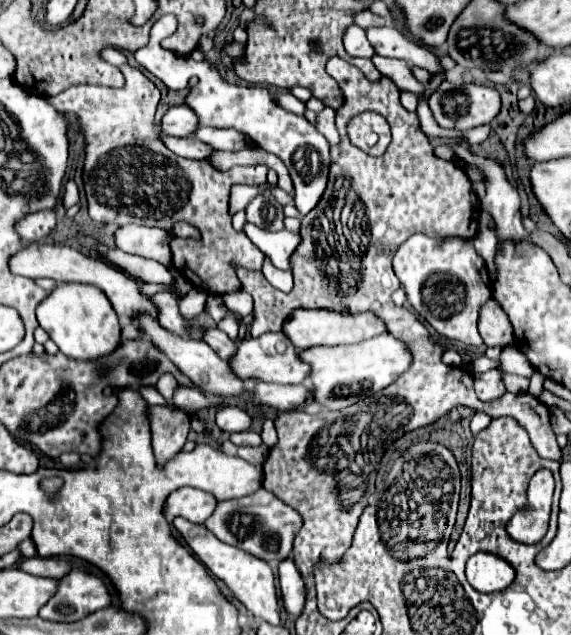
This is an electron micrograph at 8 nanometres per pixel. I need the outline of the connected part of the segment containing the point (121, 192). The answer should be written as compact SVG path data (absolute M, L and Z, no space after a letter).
M122 64L120 72L126 78L122 88L106 88L106 86L72 86L56 96L48 96L48 102L62 114L74 114L80 126L80 134L86 140L86 156L82 182L88 200L88 214L94 222L102 224L140 224L140 226L156 226L170 228L174 222L184 220L196 226L202 234L200 240L172 240L172 264L174 268L188 278L196 288L206 290L208 294L228 294L240 288L236 268L260 270L264 254L246 238L246 234L236 232L232 228L228 216L228 196L232 184L264 184L268 168L258 166L234 166L228 172L214 170L206 160L186 160L170 154L166 146L162 146L154 134L154 114L158 106L158 90L152 88L152 82L130 64Z

